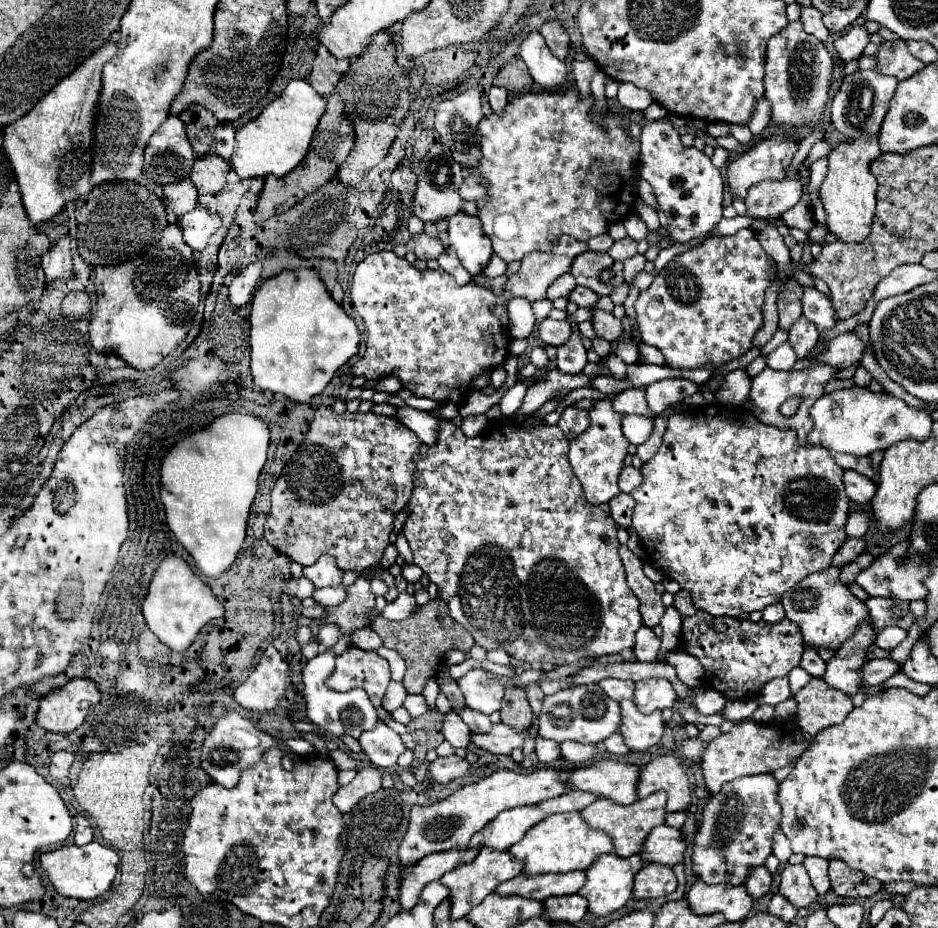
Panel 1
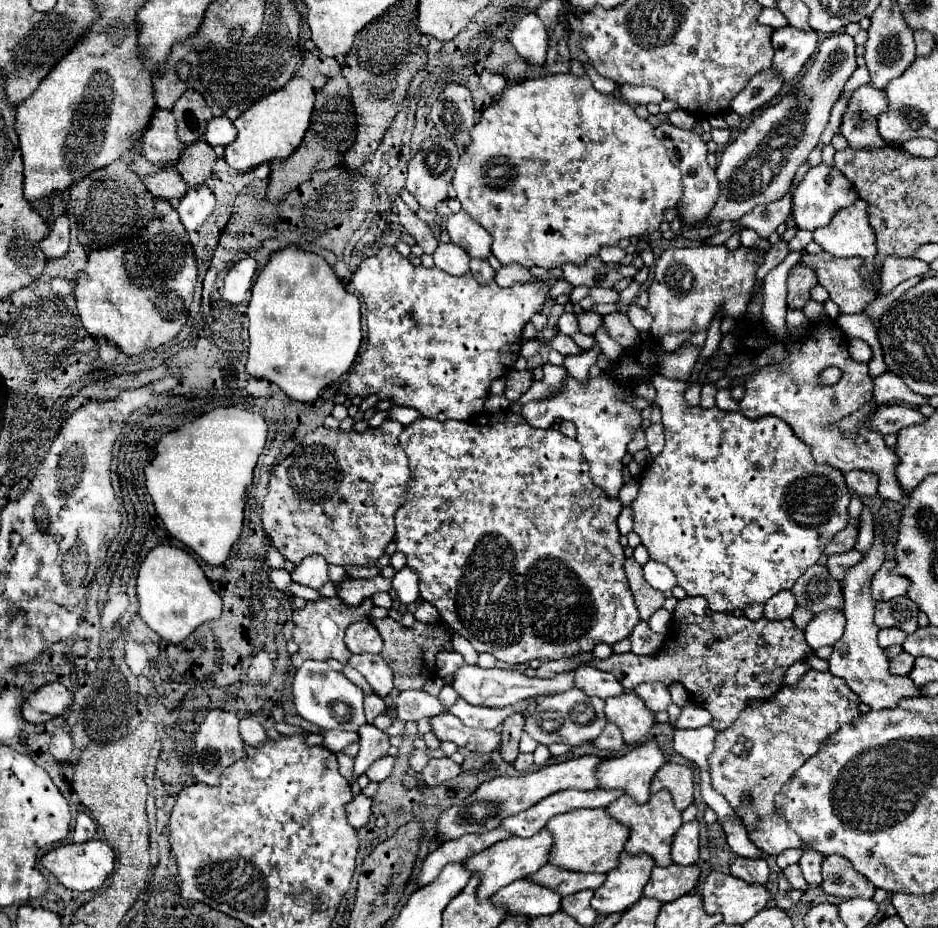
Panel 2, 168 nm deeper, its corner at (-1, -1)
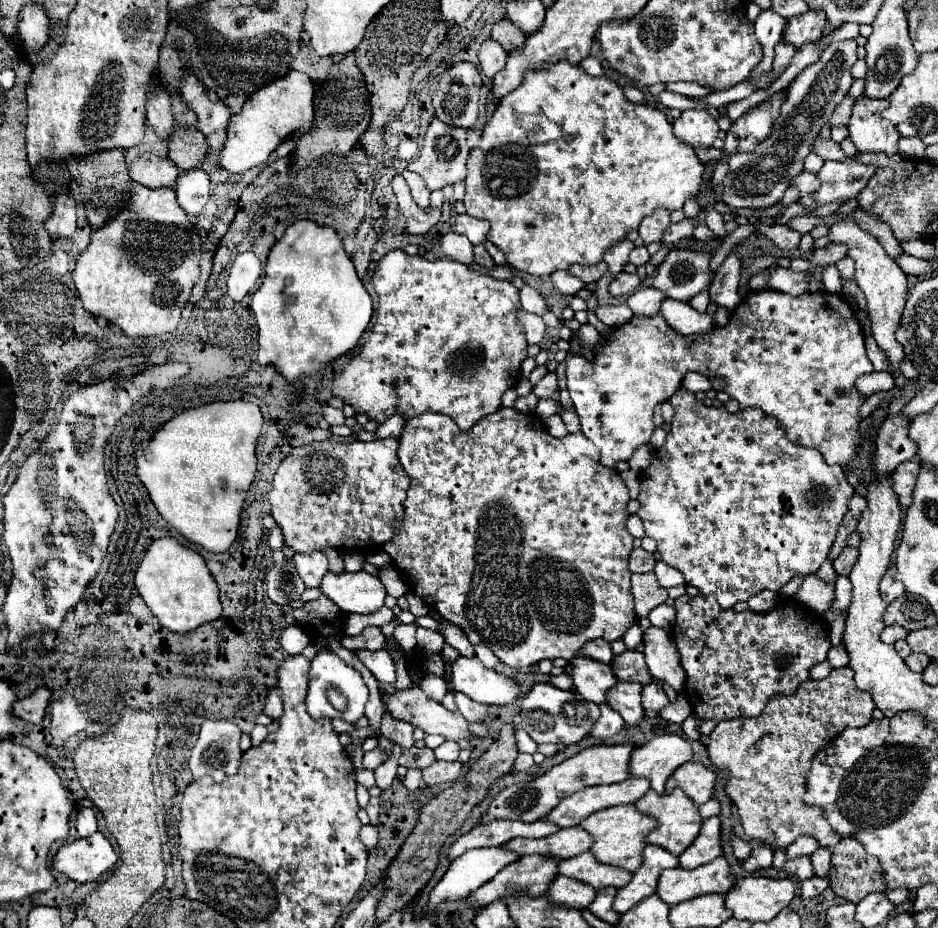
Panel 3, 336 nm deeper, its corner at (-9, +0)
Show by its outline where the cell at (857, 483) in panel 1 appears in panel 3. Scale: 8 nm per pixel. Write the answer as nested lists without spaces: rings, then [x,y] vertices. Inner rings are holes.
[[[902,413],[888,415],[876,435],[876,453],[874,453],[874,473],[888,475],[900,463],[916,457],[916,443],[908,437],[910,419]]]

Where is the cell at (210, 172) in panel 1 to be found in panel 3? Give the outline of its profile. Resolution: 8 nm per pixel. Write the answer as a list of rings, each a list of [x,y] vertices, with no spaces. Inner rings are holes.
[[[174,127],[166,143],[168,143],[168,157],[176,163],[178,169],[188,171],[192,167],[202,167],[204,155],[208,151],[208,143],[198,129]]]

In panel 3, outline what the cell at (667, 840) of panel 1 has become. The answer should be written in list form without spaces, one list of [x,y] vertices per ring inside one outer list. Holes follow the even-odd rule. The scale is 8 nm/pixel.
[[[710,817],[710,819],[704,819],[696,841],[680,855],[680,865],[684,869],[696,869],[720,855],[722,855],[720,817]]]

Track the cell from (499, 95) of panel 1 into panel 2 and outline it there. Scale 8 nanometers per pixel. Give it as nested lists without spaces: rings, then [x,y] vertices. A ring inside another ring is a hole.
[[[482,72],[480,84],[484,86],[484,90],[486,90],[492,98],[498,98],[498,96],[504,92],[504,88],[506,88],[504,76],[498,76],[498,74],[492,74],[492,72]]]

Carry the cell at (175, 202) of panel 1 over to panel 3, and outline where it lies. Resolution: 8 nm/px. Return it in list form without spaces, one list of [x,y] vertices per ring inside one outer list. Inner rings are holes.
[[[144,153],[142,157],[128,163],[128,173],[134,181],[138,181],[150,189],[158,189],[158,187],[176,183],[178,167],[168,157]]]

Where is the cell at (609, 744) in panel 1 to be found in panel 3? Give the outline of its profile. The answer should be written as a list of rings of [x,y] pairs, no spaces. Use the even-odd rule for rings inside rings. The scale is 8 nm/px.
[[[606,703],[600,705],[600,717],[596,721],[596,725],[592,727],[592,735],[594,737],[612,737],[616,735],[620,729],[624,727],[624,719],[620,717],[620,713],[612,711],[612,707],[608,707]]]

